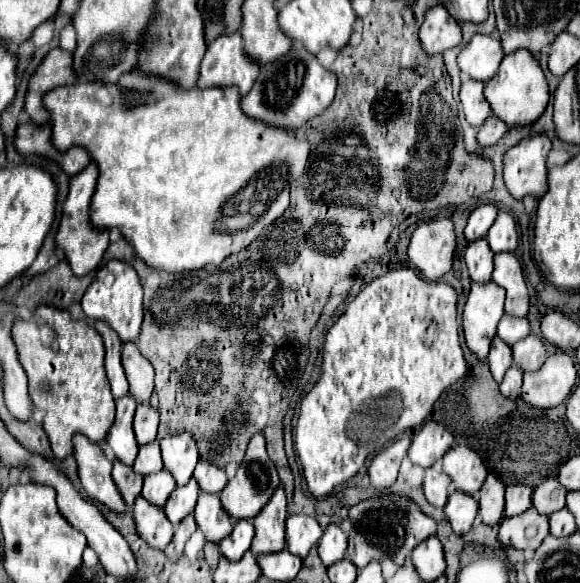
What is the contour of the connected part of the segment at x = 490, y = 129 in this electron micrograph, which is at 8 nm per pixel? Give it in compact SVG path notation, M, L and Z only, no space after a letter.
M493 115L487 117L487 121L483 123L483 127L479 129L477 133L477 143L481 147L491 147L495 145L501 137L503 137L503 131L507 131L505 123L501 123L501 119L495 119Z

